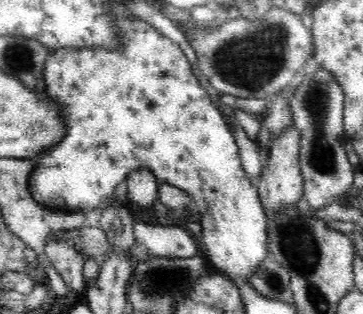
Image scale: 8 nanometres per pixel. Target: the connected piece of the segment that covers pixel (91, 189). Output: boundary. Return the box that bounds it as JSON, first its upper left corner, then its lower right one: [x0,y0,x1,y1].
[28,18,269,282]

